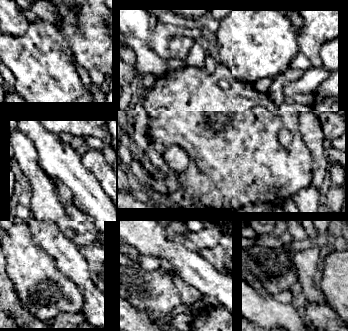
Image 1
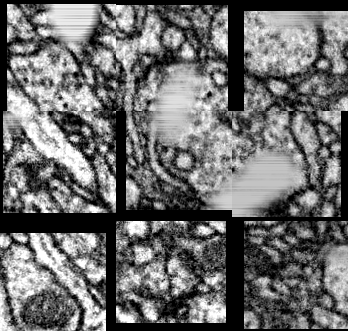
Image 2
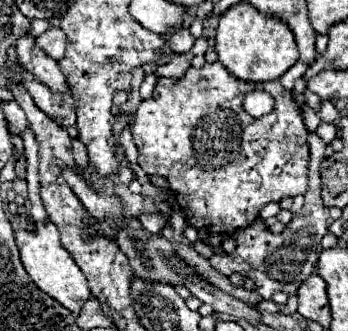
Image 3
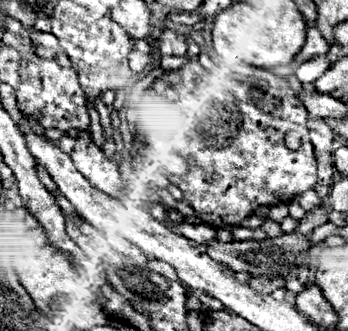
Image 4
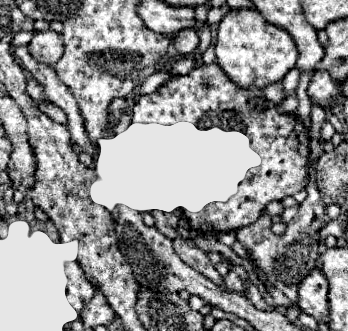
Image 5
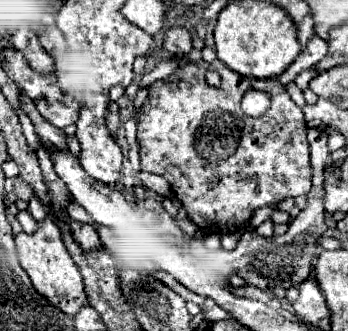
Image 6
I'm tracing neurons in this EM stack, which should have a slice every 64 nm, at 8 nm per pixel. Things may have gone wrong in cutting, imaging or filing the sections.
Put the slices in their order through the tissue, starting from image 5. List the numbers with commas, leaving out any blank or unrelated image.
5, 3, 6, 4, 1, 2

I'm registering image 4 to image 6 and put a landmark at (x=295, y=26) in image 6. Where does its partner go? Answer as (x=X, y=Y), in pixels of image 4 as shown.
(x=297, y=20)

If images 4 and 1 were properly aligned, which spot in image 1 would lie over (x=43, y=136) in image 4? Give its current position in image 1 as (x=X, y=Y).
(x=55, y=142)

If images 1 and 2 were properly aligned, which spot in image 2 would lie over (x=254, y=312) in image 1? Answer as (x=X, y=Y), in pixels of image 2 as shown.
(x=255, y=309)

